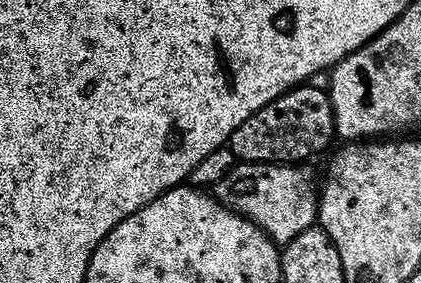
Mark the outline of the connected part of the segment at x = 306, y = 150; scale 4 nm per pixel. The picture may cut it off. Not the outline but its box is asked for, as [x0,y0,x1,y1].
[230,87,334,162]

